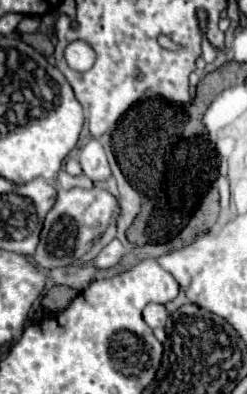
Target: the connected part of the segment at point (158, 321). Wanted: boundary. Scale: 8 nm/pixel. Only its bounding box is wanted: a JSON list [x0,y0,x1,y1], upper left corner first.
[143,303,169,329]

